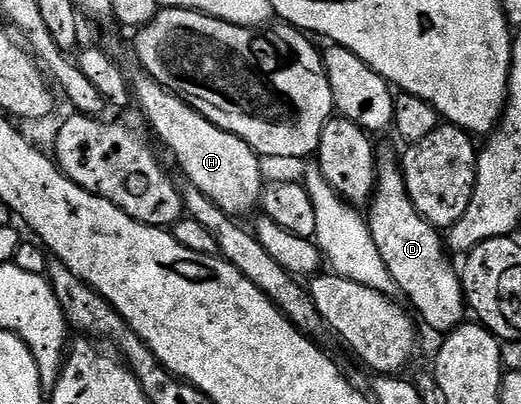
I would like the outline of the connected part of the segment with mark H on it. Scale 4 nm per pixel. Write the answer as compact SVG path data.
M143 69L131 72L130 87L134 99L140 102L144 115L166 146L172 150L178 166L191 186L197 187L214 205L221 207L227 215L241 217L257 210L261 202L266 178L260 168L261 156L252 150L232 131L223 131L202 113L193 109L187 99L168 91L158 81L154 81Z

